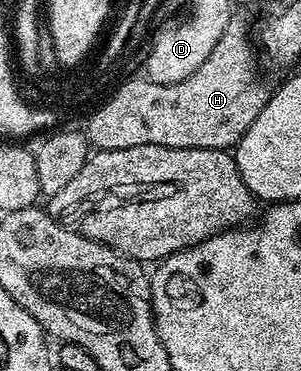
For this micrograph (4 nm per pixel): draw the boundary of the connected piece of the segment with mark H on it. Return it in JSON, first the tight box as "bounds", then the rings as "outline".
{"bounds":[85,16,269,151],"outline":[[[239,16],[232,17],[231,23],[225,28],[225,32],[221,32],[221,40],[217,40],[213,52],[209,52],[209,60],[205,60],[205,64],[201,64],[201,68],[197,68],[197,72],[193,72],[193,76],[185,76],[185,80],[181,80],[177,84],[157,84],[146,76],[140,78],[131,78],[128,82],[123,82],[111,94],[108,102],[103,102],[91,114],[91,119],[87,122],[85,133],[87,141],[95,150],[112,150],[113,148],[134,148],[136,144],[161,144],[165,148],[209,148],[230,151],[241,140],[241,136],[245,136],[245,132],[249,128],[249,124],[253,124],[253,120],[257,120],[257,116],[261,112],[261,108],[265,108],[269,97],[269,86],[259,79],[259,74],[255,71],[255,54],[257,58],[257,50],[253,45],[253,38],[247,35],[247,22]]]}

